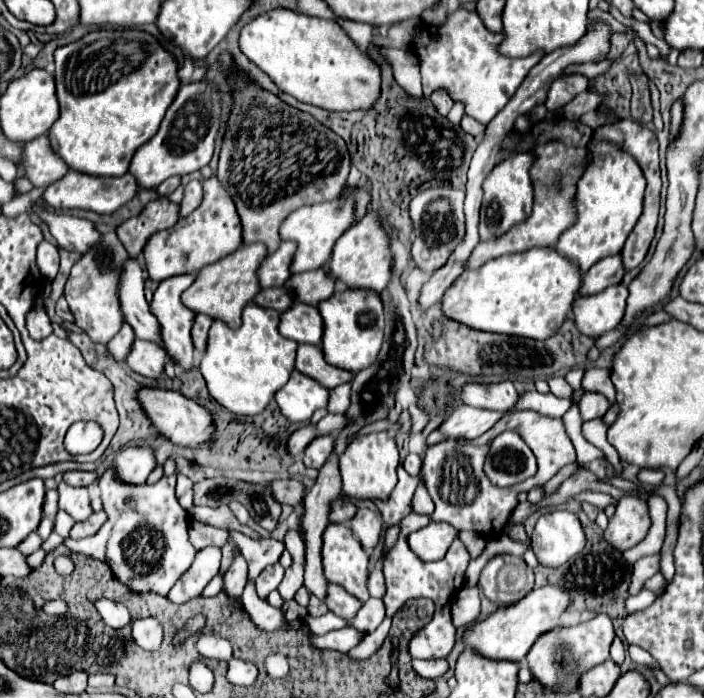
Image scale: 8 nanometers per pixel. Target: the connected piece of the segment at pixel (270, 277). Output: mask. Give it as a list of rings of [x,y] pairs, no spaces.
[[[282,242],[282,246],[276,252],[266,254],[266,260],[262,260],[258,268],[258,280],[260,288],[272,288],[272,286],[284,286],[284,282],[290,278],[290,260],[294,254],[294,242]]]

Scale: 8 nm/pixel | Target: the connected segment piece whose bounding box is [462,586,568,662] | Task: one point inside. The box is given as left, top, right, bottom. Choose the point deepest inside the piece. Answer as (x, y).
(507, 634)

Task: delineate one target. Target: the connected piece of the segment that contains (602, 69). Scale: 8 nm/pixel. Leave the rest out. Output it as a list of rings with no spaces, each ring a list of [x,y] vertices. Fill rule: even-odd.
[[[605,59],[602,62],[587,62],[586,64],[570,65],[566,70],[564,70],[564,74],[573,74],[578,72],[588,76],[588,78],[593,78],[605,73],[611,64],[612,60]]]

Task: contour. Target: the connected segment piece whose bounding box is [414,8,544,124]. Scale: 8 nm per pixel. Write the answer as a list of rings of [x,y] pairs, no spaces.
[[[458,8],[450,12],[448,20],[442,26],[424,26],[414,40],[414,52],[420,60],[422,70],[422,88],[428,98],[434,90],[446,88],[452,100],[464,98],[466,114],[476,118],[480,124],[488,124],[512,98],[516,88],[522,84],[532,66],[544,56],[536,52],[522,60],[512,60],[500,56],[496,46],[500,44],[502,34],[490,32],[484,28],[480,16],[474,10]]]

